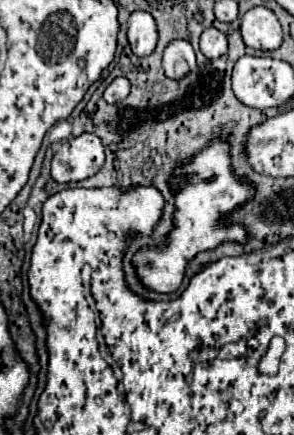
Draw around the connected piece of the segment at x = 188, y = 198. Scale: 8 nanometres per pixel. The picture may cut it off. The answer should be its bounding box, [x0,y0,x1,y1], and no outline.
[132,143,254,293]

